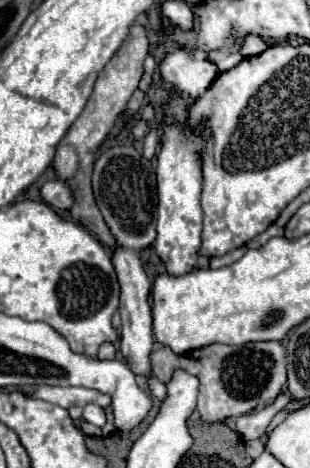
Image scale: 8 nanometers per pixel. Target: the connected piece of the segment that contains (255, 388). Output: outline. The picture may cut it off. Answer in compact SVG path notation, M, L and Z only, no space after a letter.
M250 342L244 346L212 344L188 354L174 354L168 346L160 346L150 354L152 374L160 382L170 382L176 368L200 380L198 406L204 422L222 422L230 416L242 416L258 406L272 404L286 386L286 350L280 342Z

